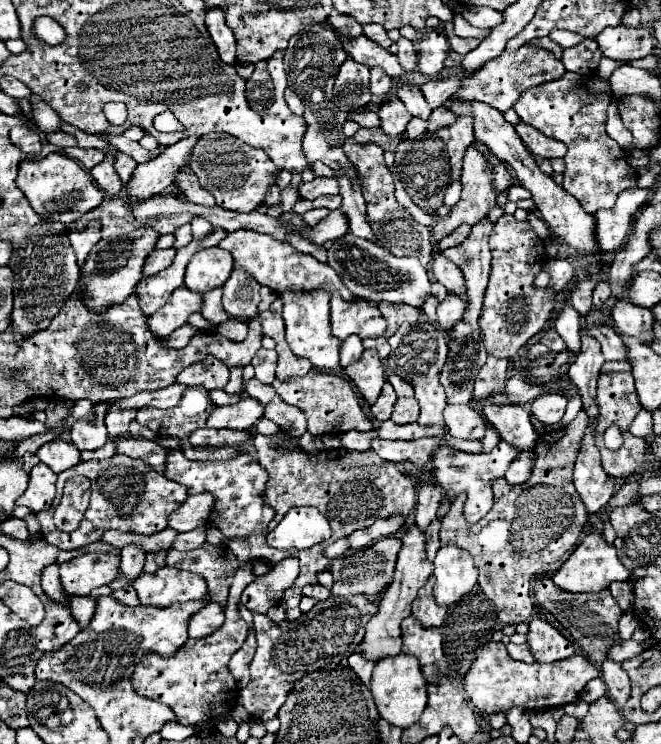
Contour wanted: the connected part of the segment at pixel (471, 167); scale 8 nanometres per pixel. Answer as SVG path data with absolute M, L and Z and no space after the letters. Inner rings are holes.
M471 144L465 152L463 158L463 172L461 172L461 184L463 184L463 192L461 192L461 200L451 208L451 212L437 220L433 226L433 240L441 240L443 236L451 234L455 228L459 228L461 224L477 224L481 222L487 212L491 208L495 208L495 190L493 190L493 166L489 166L489 160L477 150L475 144Z

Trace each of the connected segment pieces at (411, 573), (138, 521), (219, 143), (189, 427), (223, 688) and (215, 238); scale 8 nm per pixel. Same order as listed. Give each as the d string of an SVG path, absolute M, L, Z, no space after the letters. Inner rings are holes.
M411 526L401 542L403 542L403 548L401 548L399 558L397 558L393 582L389 584L389 588L379 604L379 612L369 620L367 634L365 634L363 642L359 644L359 650L365 652L367 658L371 658L371 660L381 660L385 656L395 656L401 652L401 632L399 632L401 620L411 614L411 602L415 600L419 588L423 588L427 578L433 574L433 564L425 558L423 532L419 532L415 526Z
M87 460L87 462L79 462L77 466L59 474L57 496L53 500L53 506L49 510L37 512L35 516L41 524L43 540L47 540L49 544L53 544L61 550L73 550L73 548L101 540L103 530L121 530L121 532L135 532L135 534L147 534L147 536L161 532L169 526L169 514L175 512L187 500L187 496L189 496L189 492L185 492L183 484L177 484L177 482L165 478L163 474L157 474L145 462L137 460L137 462L133 462L133 466L119 470L119 468L111 466L107 460ZM75 474L81 474L91 480L91 504L77 530L61 532L53 524L53 510L61 500L63 484Z
M209 132L201 136L187 164L197 174L201 186L213 194L217 206L233 212L253 212L263 204L267 190L275 184L279 174L263 150L251 148L225 132Z
M187 386L183 392L181 402L169 410L155 410L155 408L141 408L137 410L137 422L149 426L157 436L179 436L183 440L183 450L189 448L187 436L207 426L209 414L217 406L209 398L209 390Z
M239 570L235 572L235 580L229 590L227 618L219 630L201 640L189 638L181 646L181 650L177 650L169 658L157 656L153 652L145 654L135 666L135 672L131 676L131 684L137 694L167 704L177 714L177 722L185 726L195 726L201 724L201 720L217 720L217 716L227 716L237 704L239 690L233 674L227 668L227 662L231 654L239 650L241 644L245 642L249 628L247 622L237 612L239 590L235 582L239 582Z
M213 228L213 234L201 242L191 240L189 246L179 248L177 256L173 260L173 264L169 268L165 268L161 274L155 276L147 276L141 280L141 284L137 284L135 294L139 296L141 308L145 314L153 314L155 310L159 310L171 296L171 292L179 286L183 286L183 276L185 276L185 268L191 260L191 256L199 250L203 250L203 246L217 246L221 242L221 238L225 238L227 232L221 228Z

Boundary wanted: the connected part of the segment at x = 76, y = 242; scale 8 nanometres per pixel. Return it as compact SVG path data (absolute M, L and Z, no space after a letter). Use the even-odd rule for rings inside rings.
M93 222L89 224L85 230L75 230L73 226L69 226L69 240L71 240L71 246L75 250L75 256L77 256L77 264L85 264L91 248L101 240L101 234L99 234L99 226Z

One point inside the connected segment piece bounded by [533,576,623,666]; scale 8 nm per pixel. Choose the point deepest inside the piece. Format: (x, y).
(594, 630)

